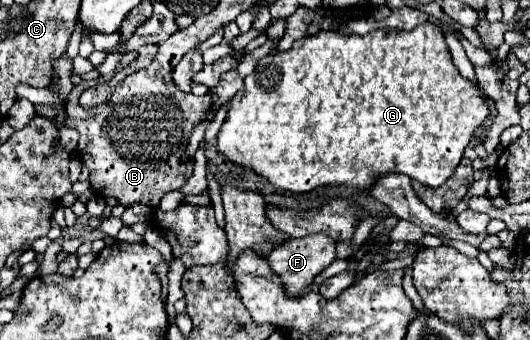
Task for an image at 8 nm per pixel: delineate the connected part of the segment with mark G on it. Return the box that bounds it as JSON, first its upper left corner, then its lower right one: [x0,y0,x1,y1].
[218,22,490,192]

